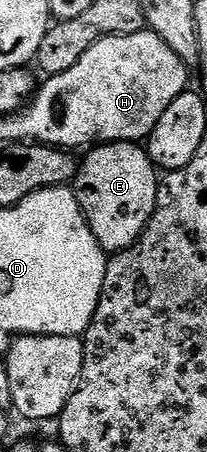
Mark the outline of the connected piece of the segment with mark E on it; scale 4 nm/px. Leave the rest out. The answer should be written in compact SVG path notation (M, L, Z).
M127 140L89 147L83 156L74 181L78 206L105 253L124 252L143 234L154 214L160 189L158 169L139 143Z

